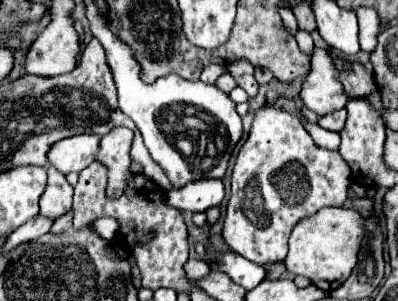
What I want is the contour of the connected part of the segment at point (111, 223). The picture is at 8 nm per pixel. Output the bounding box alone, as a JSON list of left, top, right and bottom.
[91,217,119,241]

